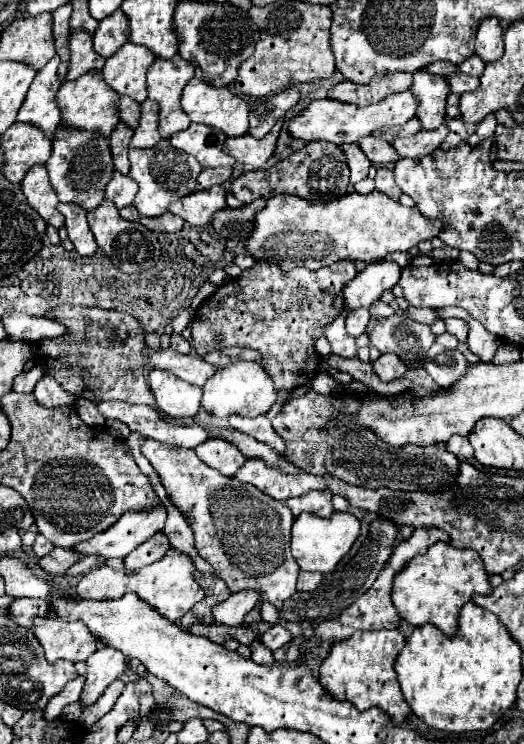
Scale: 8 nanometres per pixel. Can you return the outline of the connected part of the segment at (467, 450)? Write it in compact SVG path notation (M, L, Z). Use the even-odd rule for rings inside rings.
M454 435L452 439L448 439L446 443L448 451L452 451L460 461L472 461L474 459L474 449L470 445L470 441L462 435Z

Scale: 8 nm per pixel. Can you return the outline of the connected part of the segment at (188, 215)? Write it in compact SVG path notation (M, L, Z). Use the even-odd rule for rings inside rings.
M220 185L210 187L208 191L196 191L194 195L186 195L184 199L180 199L180 203L172 203L170 211L194 227L206 227L212 223L214 213L226 207L226 191Z

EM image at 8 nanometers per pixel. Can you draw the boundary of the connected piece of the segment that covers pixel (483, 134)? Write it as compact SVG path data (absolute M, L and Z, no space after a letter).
M486 115L486 117L478 123L476 133L472 133L472 135L468 137L468 143L470 143L470 145L478 145L480 141L492 137L492 135L494 135L494 129L496 129L496 117L494 117L494 115Z

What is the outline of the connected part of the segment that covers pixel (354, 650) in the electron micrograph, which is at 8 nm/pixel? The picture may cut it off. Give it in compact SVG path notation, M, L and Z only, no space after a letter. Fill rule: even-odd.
M398 629L356 631L352 637L336 643L330 649L328 657L320 665L318 681L324 687L324 691L328 691L332 697L352 701L360 711L366 711L370 707L380 707L390 715L394 725L402 725L410 715L410 707L404 701L404 695L400 691L394 673L394 661L404 645L406 639Z

